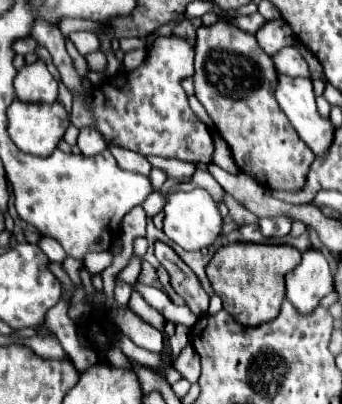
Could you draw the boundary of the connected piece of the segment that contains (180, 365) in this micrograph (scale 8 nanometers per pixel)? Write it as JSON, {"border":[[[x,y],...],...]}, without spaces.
{"border":[[[191,344],[182,350],[174,363],[174,367],[191,384],[198,381],[201,373],[200,357],[194,351]]]}

